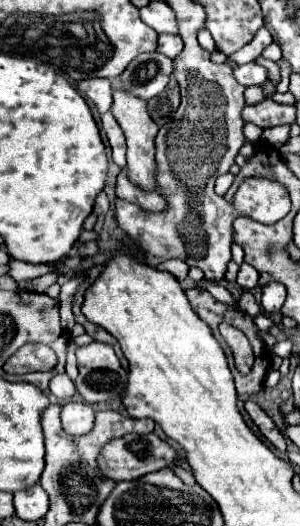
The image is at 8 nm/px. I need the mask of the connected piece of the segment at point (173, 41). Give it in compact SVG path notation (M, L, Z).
M159 34L159 44L157 44L157 52L167 56L167 58L175 58L179 52L183 50L183 40L181 36L173 36L173 34Z

